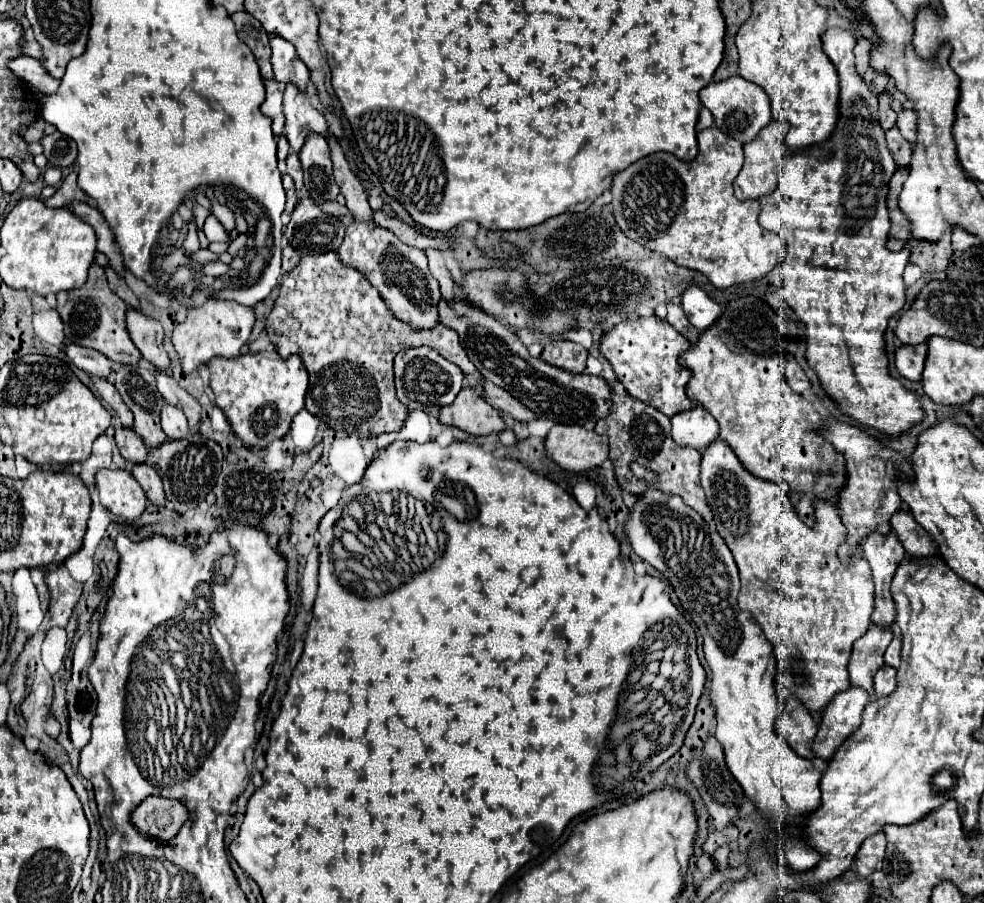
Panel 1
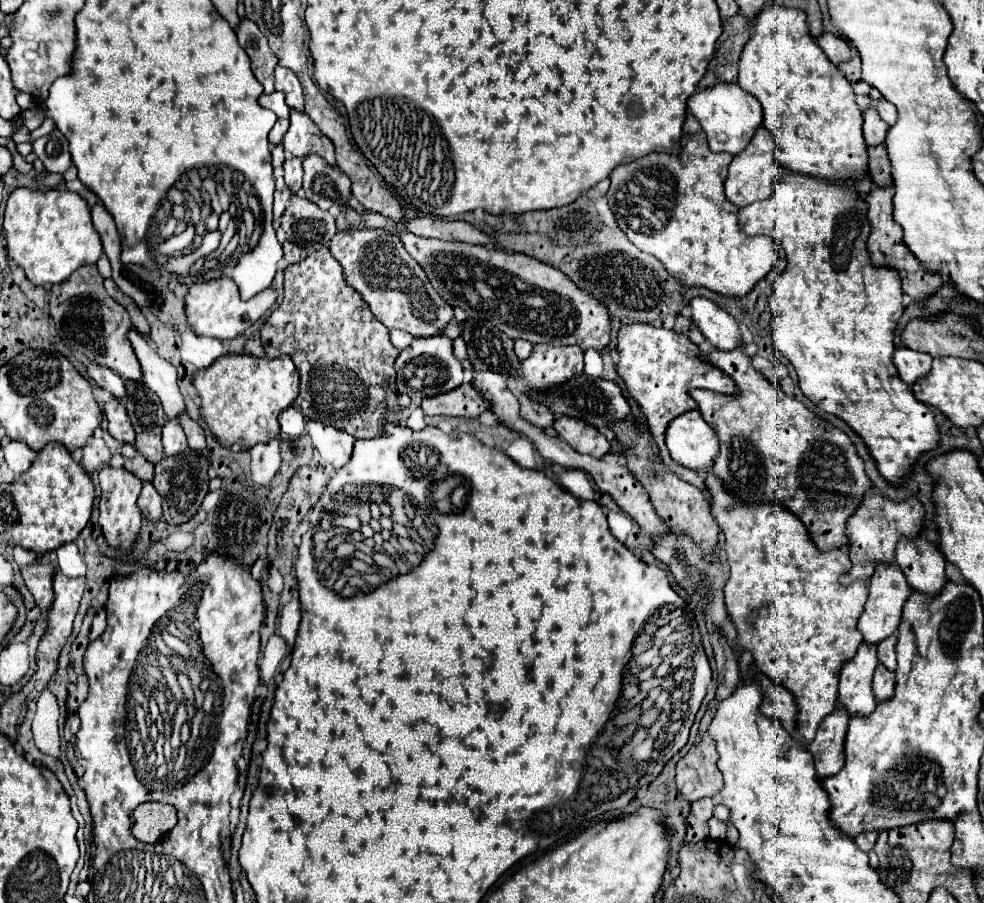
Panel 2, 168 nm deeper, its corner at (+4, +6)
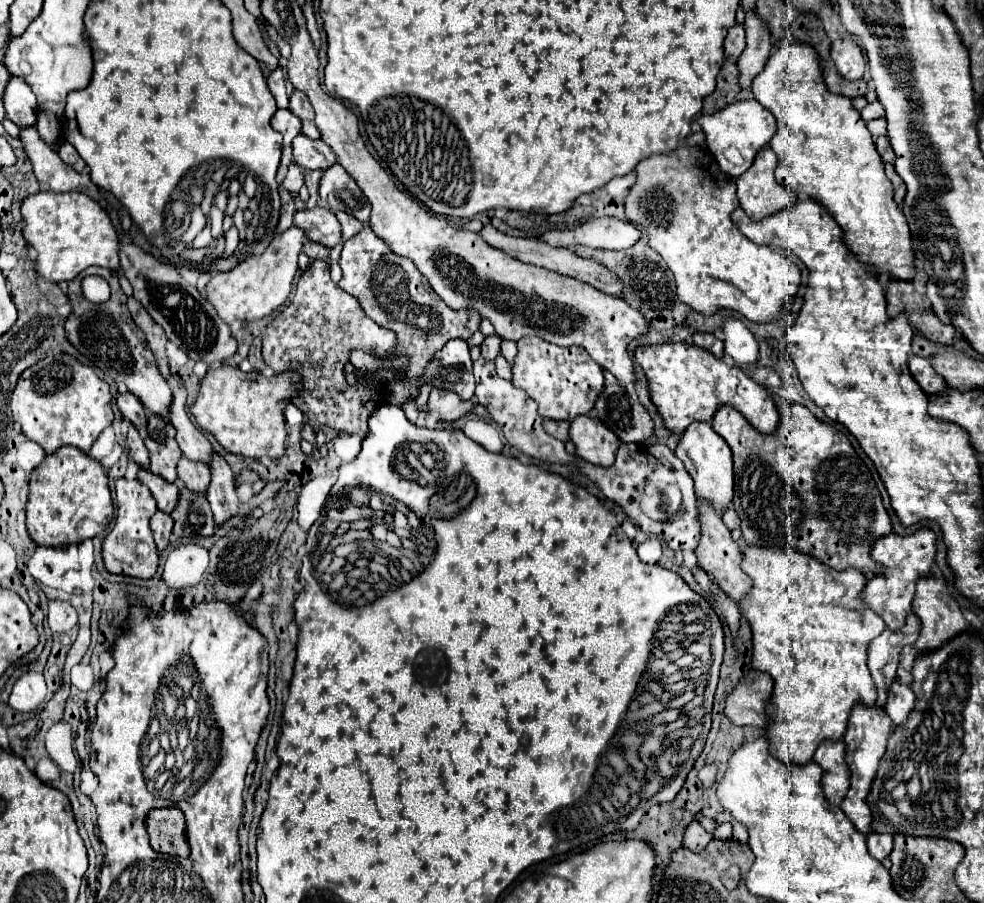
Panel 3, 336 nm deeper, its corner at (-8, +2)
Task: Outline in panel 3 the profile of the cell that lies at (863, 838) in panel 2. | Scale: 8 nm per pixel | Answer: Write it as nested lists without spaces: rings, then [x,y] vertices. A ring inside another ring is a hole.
[[[869,833],[867,835],[867,847],[869,847],[869,853],[875,859],[881,861],[893,849],[893,835],[889,835],[889,833]]]

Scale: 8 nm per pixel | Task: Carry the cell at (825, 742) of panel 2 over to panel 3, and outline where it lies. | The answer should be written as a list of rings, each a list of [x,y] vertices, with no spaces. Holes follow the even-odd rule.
[[[823,741],[819,749],[813,755],[813,761],[821,765],[823,777],[823,793],[833,805],[841,805],[845,799],[845,793],[849,791],[851,777],[849,777],[849,765],[845,761],[847,745],[845,741]]]

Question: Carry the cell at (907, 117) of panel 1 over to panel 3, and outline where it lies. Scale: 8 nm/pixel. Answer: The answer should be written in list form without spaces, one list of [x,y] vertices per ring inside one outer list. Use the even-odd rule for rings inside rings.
[[[875,101],[875,103],[869,103],[869,105],[861,111],[861,115],[863,115],[865,121],[873,121],[873,119],[885,117],[885,109],[883,109],[883,105],[881,105],[879,101]]]

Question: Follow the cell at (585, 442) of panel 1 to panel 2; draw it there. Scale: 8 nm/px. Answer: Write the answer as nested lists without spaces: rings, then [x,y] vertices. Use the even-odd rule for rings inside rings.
[[[559,417],[553,423],[553,427],[559,433],[559,439],[567,441],[577,453],[585,453],[591,457],[603,457],[611,449],[609,441],[593,425],[581,419]]]

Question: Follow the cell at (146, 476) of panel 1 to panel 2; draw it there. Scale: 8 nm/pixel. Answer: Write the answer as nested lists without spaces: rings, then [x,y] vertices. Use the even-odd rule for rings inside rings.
[[[143,483],[143,491],[139,495],[139,509],[147,521],[159,521],[161,519],[161,495],[155,491],[153,483]]]

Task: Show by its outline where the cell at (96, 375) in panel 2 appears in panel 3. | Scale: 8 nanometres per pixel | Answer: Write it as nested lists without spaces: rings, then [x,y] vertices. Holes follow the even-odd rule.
[[[129,391],[119,393],[117,405],[119,405],[119,411],[123,413],[123,417],[129,419],[135,427],[141,427],[141,425],[147,423],[145,407],[143,407],[143,403],[141,403],[133,393],[129,393]]]

